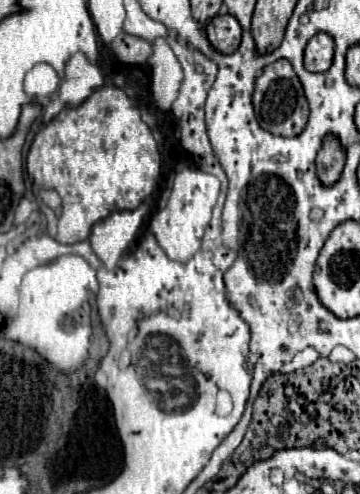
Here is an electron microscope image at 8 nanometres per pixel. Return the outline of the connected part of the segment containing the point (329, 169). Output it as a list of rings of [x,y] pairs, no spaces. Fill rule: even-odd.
[[[328,136],[316,158],[318,180],[324,186],[332,186],[340,178],[342,168],[344,168],[344,150],[334,136]]]

